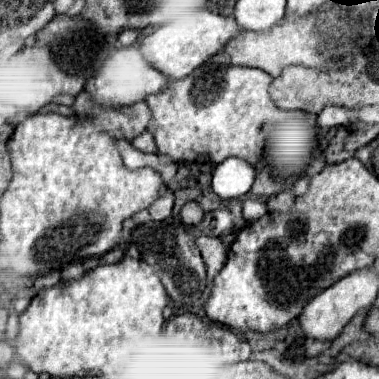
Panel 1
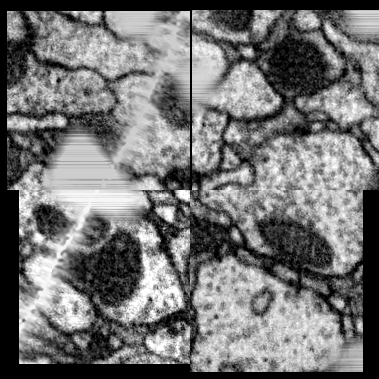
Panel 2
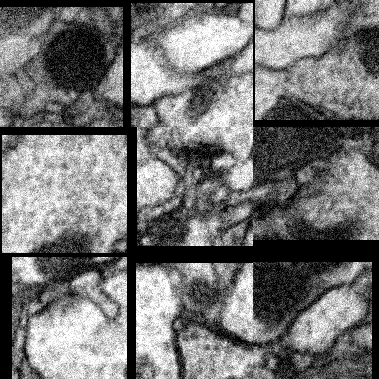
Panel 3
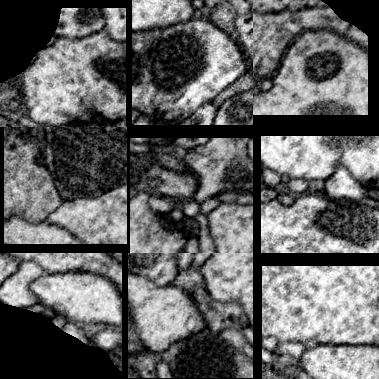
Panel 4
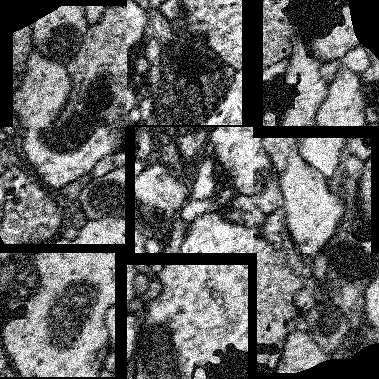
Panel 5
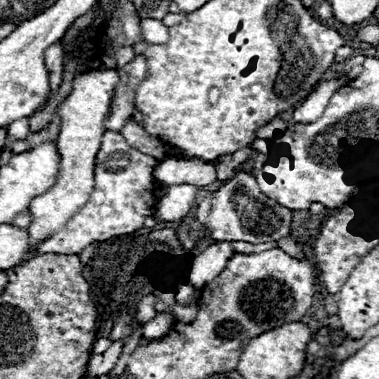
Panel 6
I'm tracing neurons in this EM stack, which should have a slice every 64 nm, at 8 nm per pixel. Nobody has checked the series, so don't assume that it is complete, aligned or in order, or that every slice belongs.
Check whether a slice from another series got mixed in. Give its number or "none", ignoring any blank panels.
none

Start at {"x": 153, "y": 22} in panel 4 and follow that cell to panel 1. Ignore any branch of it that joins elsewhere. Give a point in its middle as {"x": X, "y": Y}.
{"x": 329, "y": 312}

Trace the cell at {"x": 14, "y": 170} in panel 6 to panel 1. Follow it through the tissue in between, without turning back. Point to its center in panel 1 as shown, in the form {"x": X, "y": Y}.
{"x": 176, "y": 48}

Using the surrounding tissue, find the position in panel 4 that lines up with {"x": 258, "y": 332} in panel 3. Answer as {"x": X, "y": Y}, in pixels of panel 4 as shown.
{"x": 206, "y": 35}

